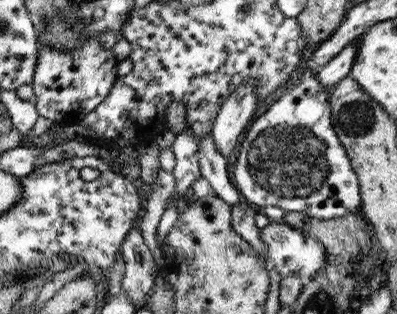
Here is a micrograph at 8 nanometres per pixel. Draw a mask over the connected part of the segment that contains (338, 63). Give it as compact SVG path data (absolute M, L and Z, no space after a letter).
M352 40L336 57L314 73L324 88L332 88L334 84L349 75L356 53L358 53L358 40Z

